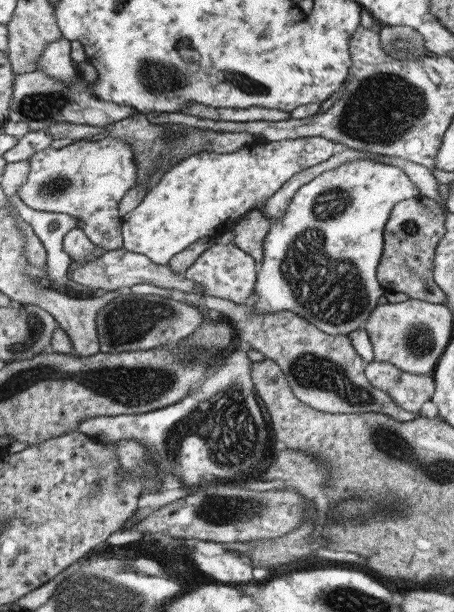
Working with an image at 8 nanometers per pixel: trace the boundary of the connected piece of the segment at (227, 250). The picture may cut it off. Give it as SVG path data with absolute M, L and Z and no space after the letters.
M213 239L210 246L204 250L183 273L187 281L193 281L206 296L229 299L236 305L246 305L251 302L255 284L256 264L250 255L238 249L231 243L217 243Z

